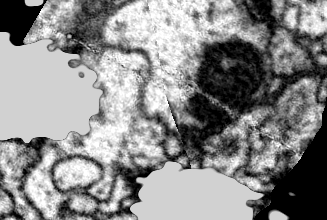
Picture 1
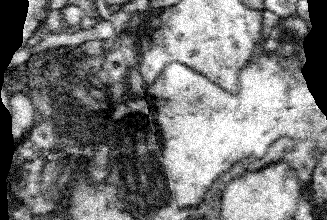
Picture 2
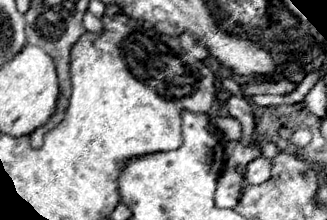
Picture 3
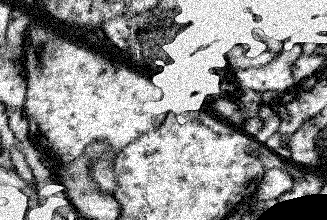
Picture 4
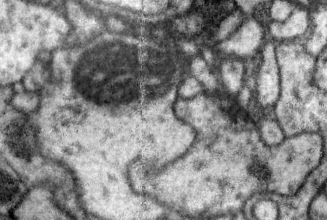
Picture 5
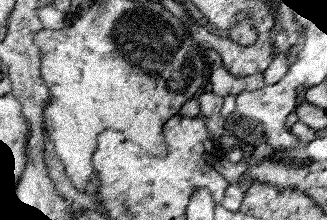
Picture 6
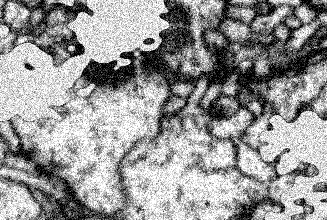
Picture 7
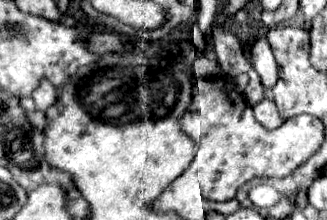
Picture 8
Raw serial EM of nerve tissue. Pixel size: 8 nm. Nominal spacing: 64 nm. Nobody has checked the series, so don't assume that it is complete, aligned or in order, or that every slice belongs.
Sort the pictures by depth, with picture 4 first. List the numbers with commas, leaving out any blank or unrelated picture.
4, 7, 1, 6, 5, 8, 2, 3

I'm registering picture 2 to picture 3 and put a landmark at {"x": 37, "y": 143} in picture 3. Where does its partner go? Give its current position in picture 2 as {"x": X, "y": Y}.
{"x": 273, "y": 149}

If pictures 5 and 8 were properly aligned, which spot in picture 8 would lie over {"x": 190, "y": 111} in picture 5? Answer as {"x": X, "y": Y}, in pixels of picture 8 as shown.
{"x": 193, "y": 129}

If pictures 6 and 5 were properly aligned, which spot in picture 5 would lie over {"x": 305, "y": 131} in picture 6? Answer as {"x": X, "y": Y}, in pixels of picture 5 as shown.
{"x": 289, "y": 43}

